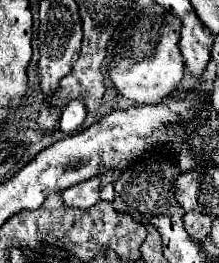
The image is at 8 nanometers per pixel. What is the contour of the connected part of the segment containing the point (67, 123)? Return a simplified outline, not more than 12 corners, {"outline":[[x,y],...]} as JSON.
{"outline":[[72,100],[60,118],[60,130],[74,134],[86,120],[86,108]]}

